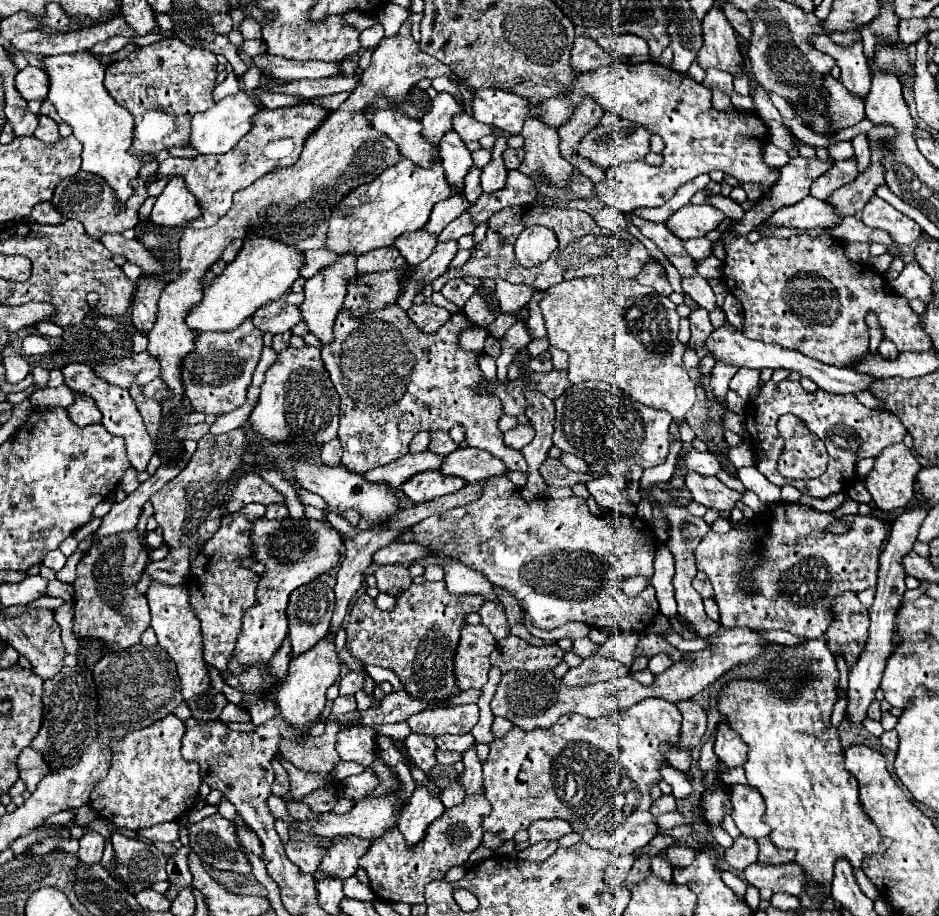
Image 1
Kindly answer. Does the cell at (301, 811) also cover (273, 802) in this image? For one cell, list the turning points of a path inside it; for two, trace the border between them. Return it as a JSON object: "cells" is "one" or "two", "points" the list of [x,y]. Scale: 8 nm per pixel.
{"cells":"two","points":[[287,802],[288,811],[290,811],[292,817],[296,817],[296,819],[299,819],[300,822]]}

